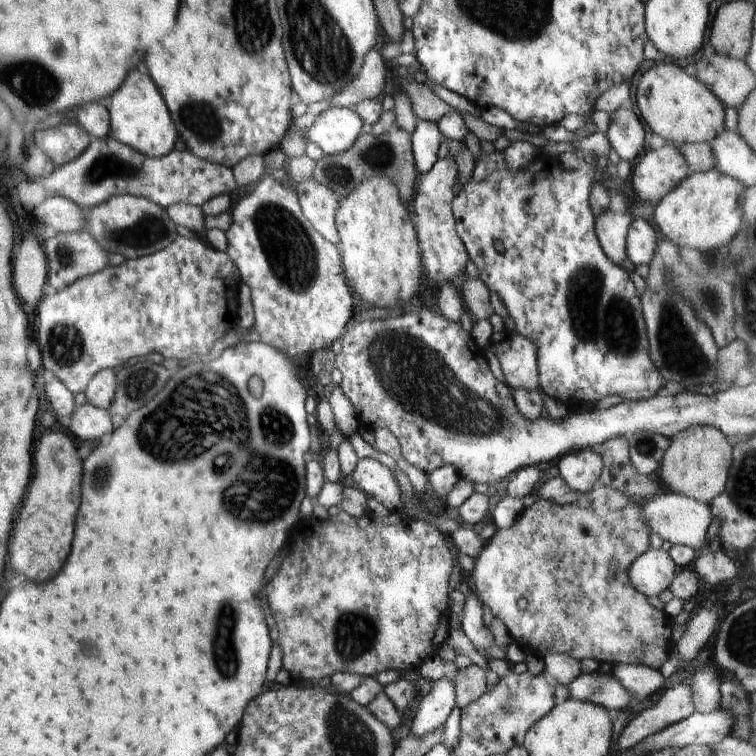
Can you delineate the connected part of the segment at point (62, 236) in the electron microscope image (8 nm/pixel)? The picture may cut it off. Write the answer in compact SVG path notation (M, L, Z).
M87 229L82 232L59 231L48 240L42 240L42 244L47 265L47 284L56 291L68 288L76 280L101 272L115 262L115 259L96 242L96 238L92 238Z

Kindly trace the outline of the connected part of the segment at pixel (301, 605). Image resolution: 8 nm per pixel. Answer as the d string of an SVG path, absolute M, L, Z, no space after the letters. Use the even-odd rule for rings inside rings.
M404 511L389 512L387 516L375 516L367 512L362 517L355 519L346 512L340 512L337 516L328 517L326 520L318 520L314 528L302 530L302 542L298 542L298 532L288 542L288 550L284 552L284 558L276 570L276 574L266 582L266 598L268 608L276 620L276 628L280 633L280 646L282 646L282 666L294 682L300 680L312 680L319 682L321 678L331 678L336 672L354 672L358 676L376 677L380 672L395 670L402 672L406 668L417 669L426 659L436 654L442 646L442 637L447 631L447 623L451 614L450 574L453 570L454 557L450 554L450 548L446 546L446 534L436 530L428 522L420 522L408 516Z

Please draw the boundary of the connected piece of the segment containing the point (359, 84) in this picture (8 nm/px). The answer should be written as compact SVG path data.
M372 49L352 86L340 90L332 99L333 106L354 109L365 99L381 98L386 93L387 67L381 52Z

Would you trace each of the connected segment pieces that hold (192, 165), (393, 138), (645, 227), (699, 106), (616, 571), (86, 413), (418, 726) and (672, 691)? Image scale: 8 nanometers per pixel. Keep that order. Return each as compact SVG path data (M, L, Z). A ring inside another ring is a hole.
M111 137L91 138L89 146L83 154L68 162L68 164L56 166L50 176L41 177L39 180L44 185L46 192L66 196L66 198L70 198L72 202L76 202L82 209L86 210L110 200L112 196L124 194L146 198L146 200L154 202L164 210L176 203L188 203L192 206L202 207L210 198L220 196L220 194L230 195L238 188L233 171L229 167L200 159L188 149L183 151L173 149L169 154L159 158L148 157Z
M394 127L390 132L378 137L372 136L371 133L362 133L350 150L332 156L324 155L322 160L316 163L313 172L313 180L328 186L338 196L340 203L344 202L344 198L348 198L348 194L354 190L355 186L360 185L360 182L374 176L388 176L394 182L402 204L406 200L411 202L420 174L416 168L412 138L406 130Z
M632 220L626 234L626 256L634 267L649 266L658 247L659 236L660 233L648 220Z
M660 60L646 72L636 86L636 104L653 134L675 145L710 143L725 131L724 102L710 92L700 80L688 76L674 64L660 64Z
M594 484L592 490L580 493L571 504L556 504L550 500L536 500L534 504L526 508L514 521L510 528L497 529L492 538L487 540L482 552L476 556L474 560L474 570L472 570L472 580L478 592L479 598L492 611L492 615L498 618L500 622L504 622L504 626L512 635L518 646L526 652L532 652L537 656L545 653L570 653L577 663L583 659L592 658L600 663L607 662L611 665L618 664L644 664L654 670L660 670L660 666L666 662L669 651L673 647L671 640L671 621L667 619L664 612L657 610L651 606L644 594L641 594L629 580L629 569L632 562L649 550L650 548L650 528L648 524L642 520L642 506L640 502L627 495L622 494L620 490L612 487ZM524 598L527 606L524 610L518 608L518 600Z
M88 402L76 408L68 424L68 432L71 435L86 440L92 446L97 445L102 436L113 431L114 426L109 412L106 409L96 408Z
M446 677L431 680L431 690L420 697L415 705L415 715L410 734L422 738L446 723L448 716L457 705L456 680Z
M678 684L664 689L659 699L649 708L640 708L639 714L631 720L620 737L621 752L636 747L642 740L684 721L695 708L692 702L692 690L686 684Z

